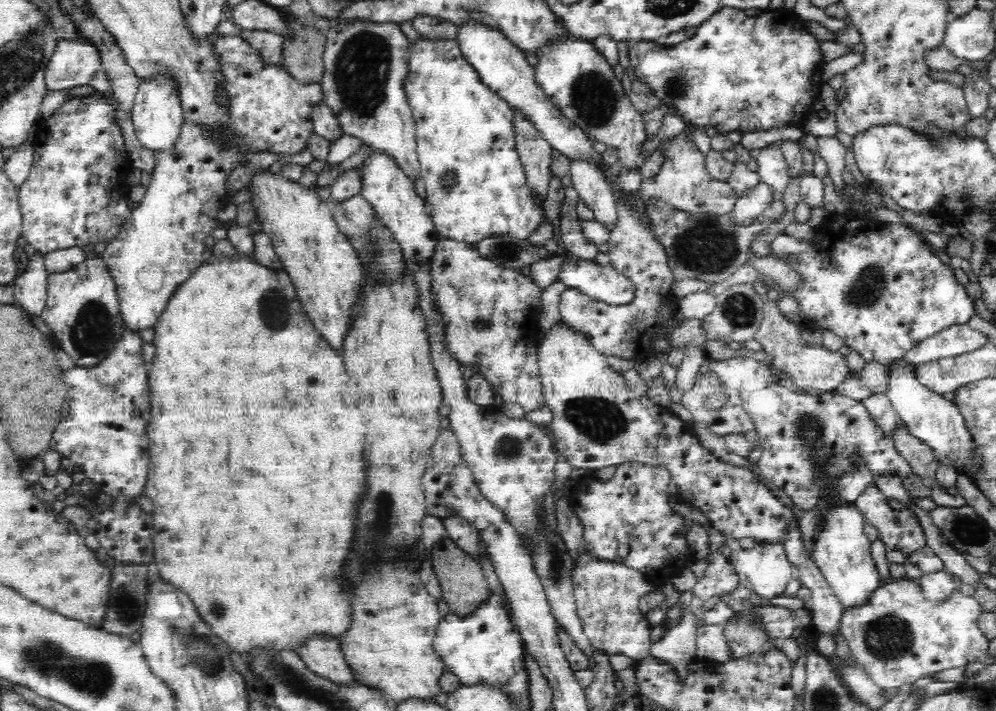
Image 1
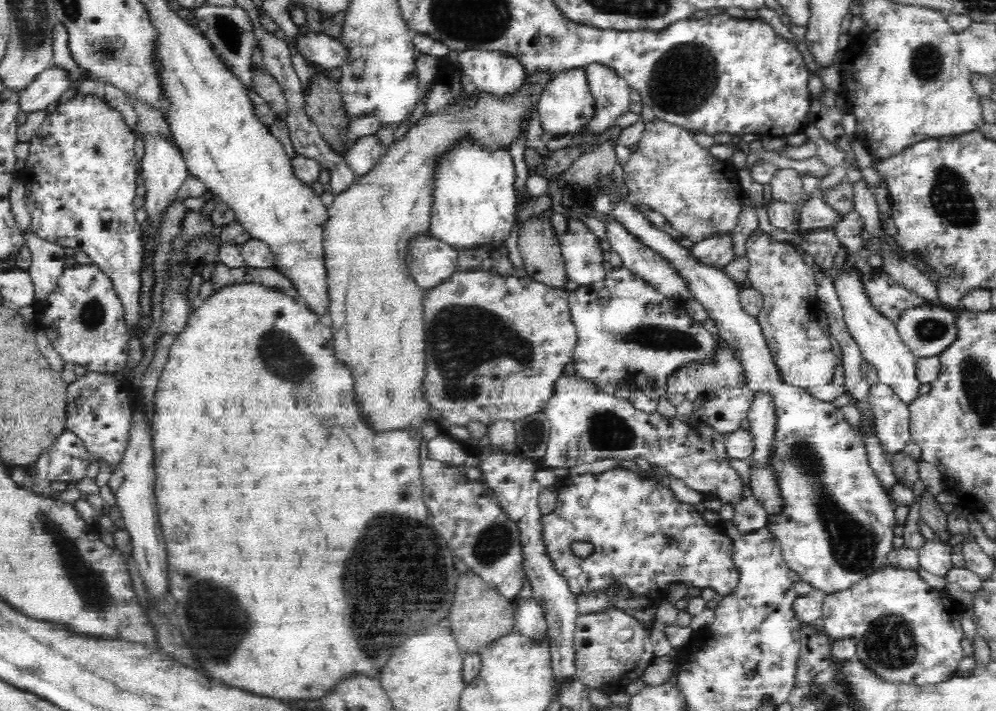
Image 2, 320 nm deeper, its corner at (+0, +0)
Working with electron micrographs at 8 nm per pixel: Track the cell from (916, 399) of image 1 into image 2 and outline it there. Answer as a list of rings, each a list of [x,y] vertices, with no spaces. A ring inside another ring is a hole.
[[[842,266],[839,274],[833,278],[834,288],[842,304],[848,332],[856,341],[865,360],[874,366],[879,382],[890,388],[904,404],[910,405],[920,396],[921,382],[916,375],[917,358],[903,343],[895,324],[883,318],[881,314],[875,312],[874,308],[870,307],[861,284],[859,284],[857,272],[858,269],[856,268],[846,271]]]

